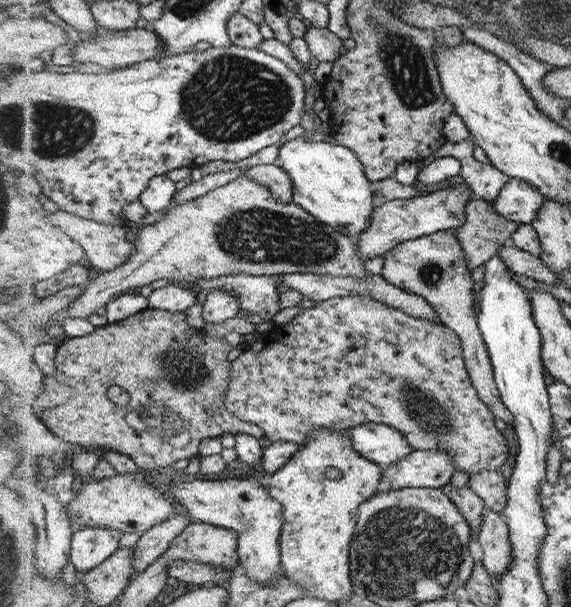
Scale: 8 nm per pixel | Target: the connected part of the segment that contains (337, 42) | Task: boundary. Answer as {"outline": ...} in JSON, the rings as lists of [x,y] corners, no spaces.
{"outline":[[[311,27],[305,33],[305,42],[313,58],[325,63],[334,63],[341,55],[341,47],[343,42],[335,33],[331,33],[329,29],[319,27]]]}

